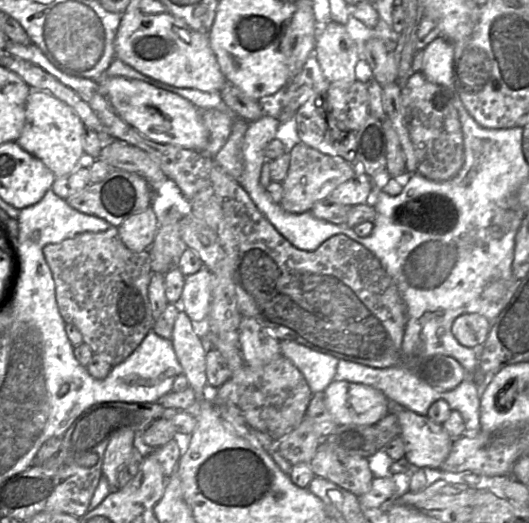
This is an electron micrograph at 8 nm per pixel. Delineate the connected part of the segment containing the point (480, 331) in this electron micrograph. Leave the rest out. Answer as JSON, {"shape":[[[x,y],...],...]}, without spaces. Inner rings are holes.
{"shape":[[[467,313],[458,316],[452,332],[458,342],[466,347],[473,348],[484,344],[490,332],[492,323],[478,313]]]}

